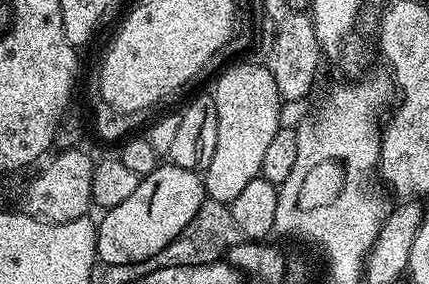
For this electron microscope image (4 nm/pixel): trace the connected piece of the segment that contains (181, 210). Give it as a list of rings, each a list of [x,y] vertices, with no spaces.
[[[169,162],[159,163],[152,174],[139,179],[136,190],[132,190],[132,195],[124,198],[120,206],[112,206],[101,213],[102,221],[97,221],[96,227],[98,237],[96,238],[96,250],[98,251],[98,260],[103,265],[112,263],[136,263],[144,262],[146,258],[152,257],[154,252],[164,250],[196,218],[196,210],[208,199],[206,195],[206,186],[203,177],[192,170],[184,170],[180,166]]]

